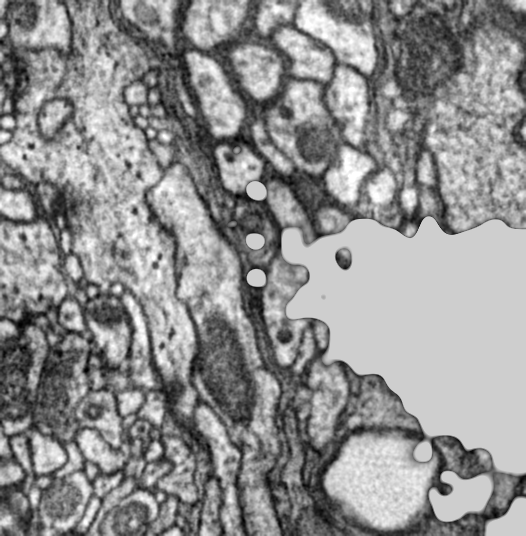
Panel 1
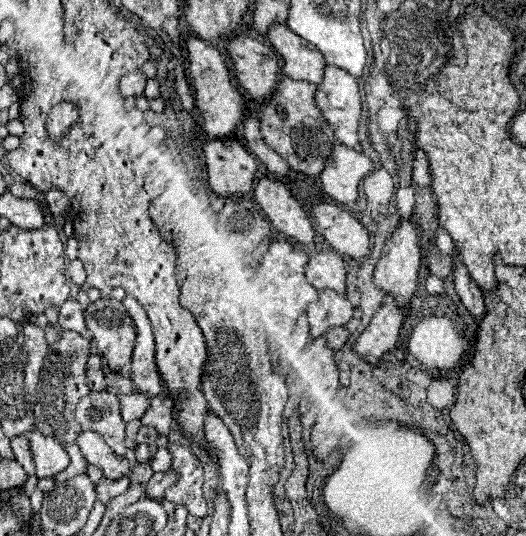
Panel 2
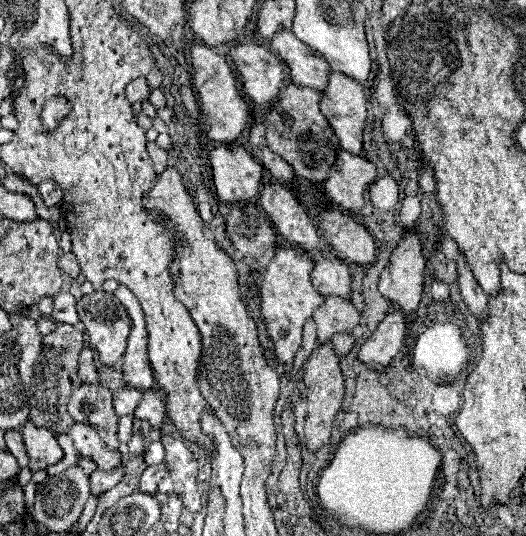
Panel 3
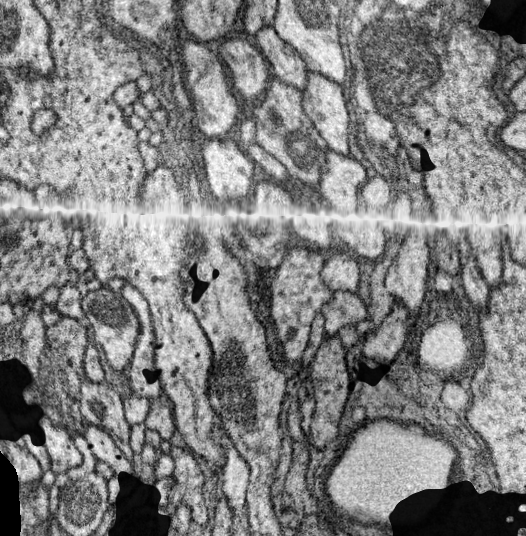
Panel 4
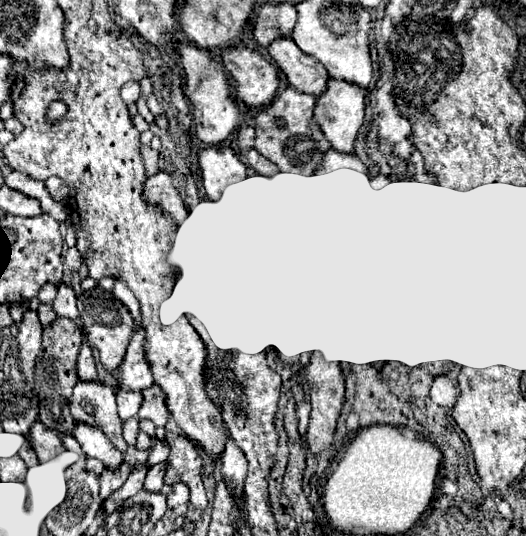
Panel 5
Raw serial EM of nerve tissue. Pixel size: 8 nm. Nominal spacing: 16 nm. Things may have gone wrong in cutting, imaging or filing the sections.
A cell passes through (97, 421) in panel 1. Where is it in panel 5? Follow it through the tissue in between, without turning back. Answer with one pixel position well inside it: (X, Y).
(94, 403)

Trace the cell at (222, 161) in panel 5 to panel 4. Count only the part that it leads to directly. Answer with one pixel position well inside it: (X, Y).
(228, 169)

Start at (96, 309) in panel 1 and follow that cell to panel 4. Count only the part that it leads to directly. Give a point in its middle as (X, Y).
(114, 325)

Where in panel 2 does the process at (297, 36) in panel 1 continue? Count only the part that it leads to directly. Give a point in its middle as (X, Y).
(303, 62)

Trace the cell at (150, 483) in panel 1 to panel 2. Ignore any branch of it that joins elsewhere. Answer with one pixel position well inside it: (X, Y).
(162, 480)

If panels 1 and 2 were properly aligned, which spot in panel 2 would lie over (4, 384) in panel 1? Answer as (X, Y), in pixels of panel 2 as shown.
(2, 383)

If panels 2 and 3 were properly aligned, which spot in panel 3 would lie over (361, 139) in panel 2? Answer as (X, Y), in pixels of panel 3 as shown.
(367, 146)

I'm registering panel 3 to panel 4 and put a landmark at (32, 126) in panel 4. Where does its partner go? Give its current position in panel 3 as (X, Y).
(43, 116)

